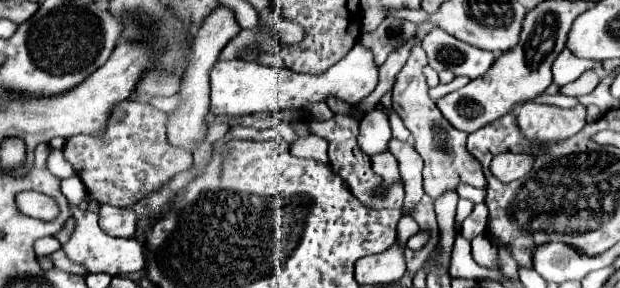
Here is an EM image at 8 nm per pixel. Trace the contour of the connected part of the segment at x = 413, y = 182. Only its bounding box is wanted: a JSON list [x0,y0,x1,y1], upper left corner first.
[389,138,424,212]

